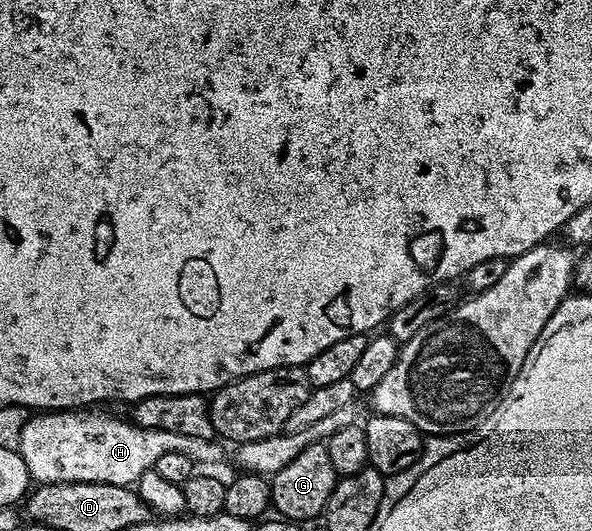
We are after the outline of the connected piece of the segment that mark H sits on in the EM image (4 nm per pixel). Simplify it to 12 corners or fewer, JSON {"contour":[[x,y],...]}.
{"contour":[[100,409],[33,414],[18,450],[37,484],[136,484],[167,451],[219,442]]}

